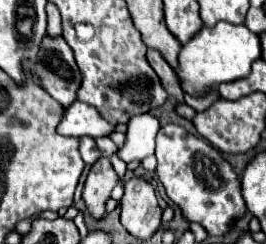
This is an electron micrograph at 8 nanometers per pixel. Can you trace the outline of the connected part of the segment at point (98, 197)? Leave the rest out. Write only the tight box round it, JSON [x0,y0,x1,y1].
[83,157,119,219]

